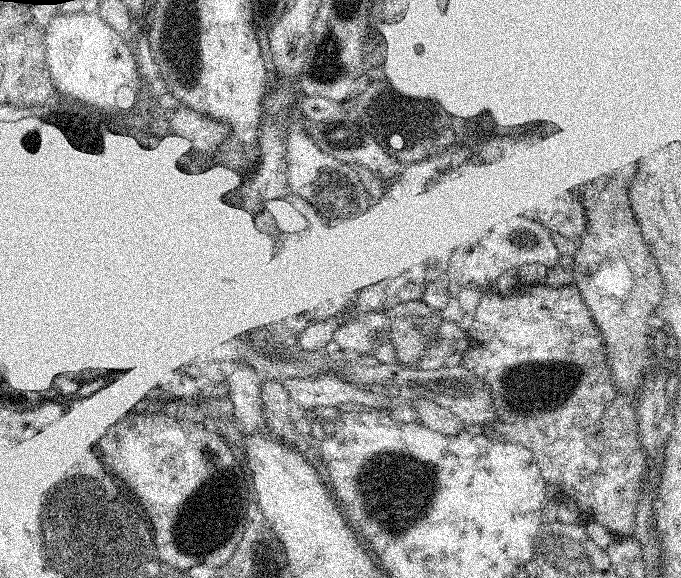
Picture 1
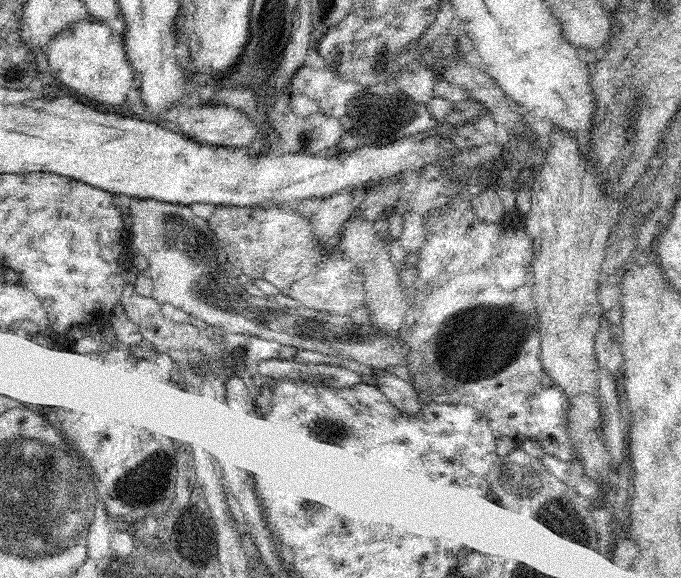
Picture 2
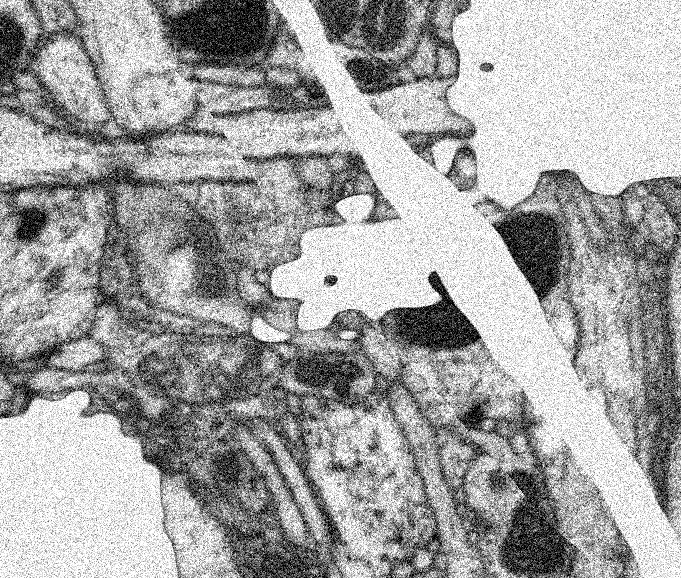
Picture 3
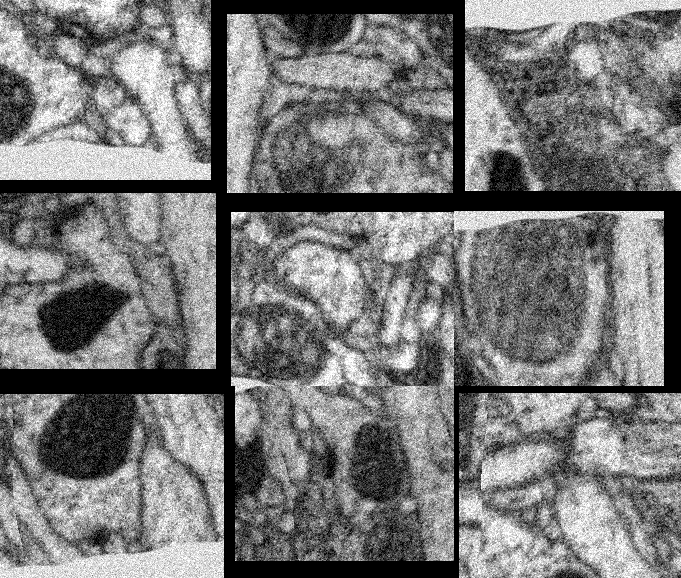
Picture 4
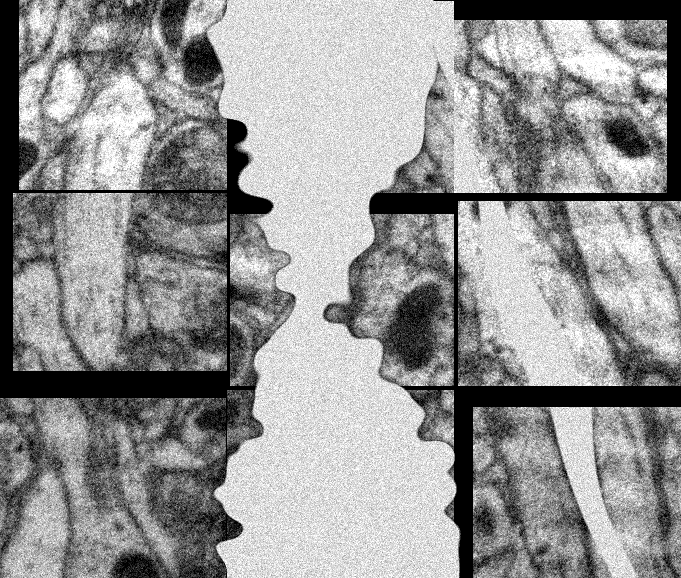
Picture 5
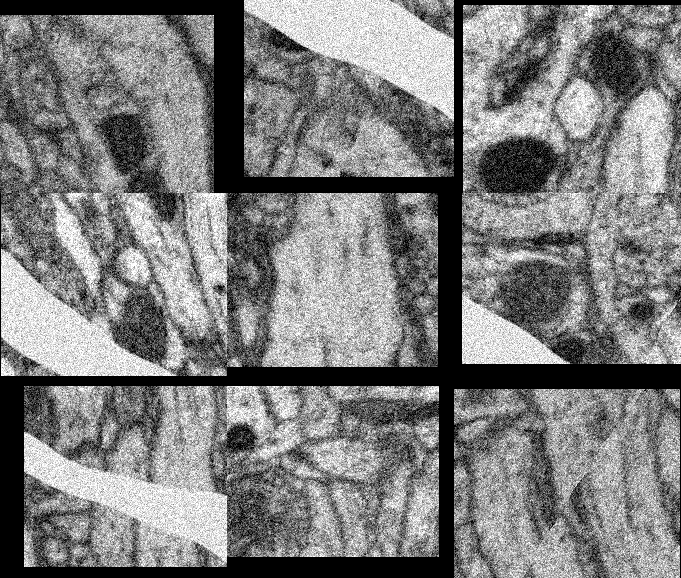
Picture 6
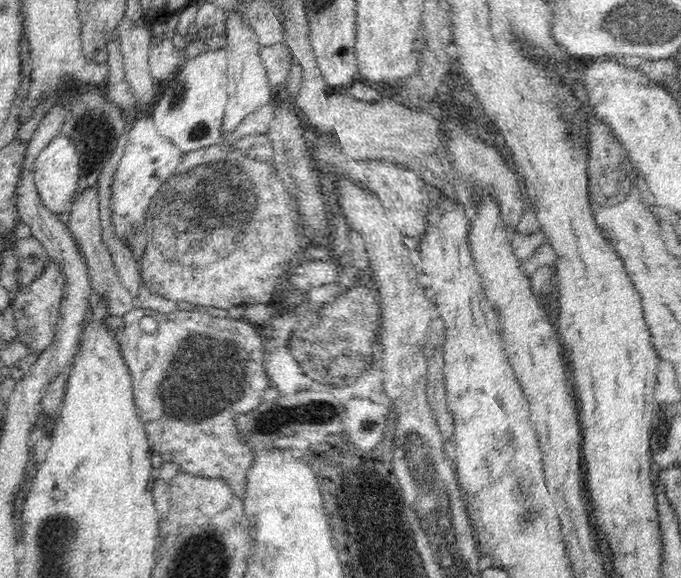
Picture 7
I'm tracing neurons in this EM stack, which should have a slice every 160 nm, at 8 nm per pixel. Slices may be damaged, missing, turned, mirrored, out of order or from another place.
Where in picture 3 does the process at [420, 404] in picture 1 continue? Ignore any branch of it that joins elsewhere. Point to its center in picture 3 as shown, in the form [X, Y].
[466, 576]

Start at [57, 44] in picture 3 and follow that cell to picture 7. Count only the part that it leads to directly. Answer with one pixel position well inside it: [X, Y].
[56, 168]

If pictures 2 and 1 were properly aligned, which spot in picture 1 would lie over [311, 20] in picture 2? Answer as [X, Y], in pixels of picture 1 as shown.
[312, 33]

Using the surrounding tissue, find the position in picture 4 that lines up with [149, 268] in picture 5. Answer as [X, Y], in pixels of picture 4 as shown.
[273, 258]

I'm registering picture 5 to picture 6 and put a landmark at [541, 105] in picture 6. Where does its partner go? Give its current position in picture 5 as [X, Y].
[26, 107]

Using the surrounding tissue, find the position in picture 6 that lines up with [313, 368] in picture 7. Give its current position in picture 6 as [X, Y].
[626, 281]

